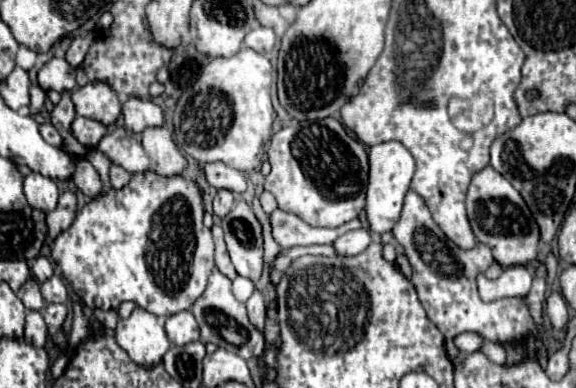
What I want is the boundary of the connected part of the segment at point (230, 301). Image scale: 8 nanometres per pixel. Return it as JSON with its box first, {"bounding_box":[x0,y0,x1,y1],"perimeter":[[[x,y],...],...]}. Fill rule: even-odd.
{"bounding_box":[191,269,265,359],"perimeter":[[[213,269],[213,273],[209,275],[207,289],[195,301],[191,311],[193,311],[193,315],[195,315],[197,323],[199,323],[203,343],[213,343],[217,347],[223,347],[227,351],[233,351],[233,353],[241,355],[243,359],[251,359],[251,357],[261,355],[261,351],[265,347],[263,333],[249,323],[245,305],[241,301],[237,301],[233,297],[233,293],[231,293],[231,279],[227,279],[219,269]]]}

